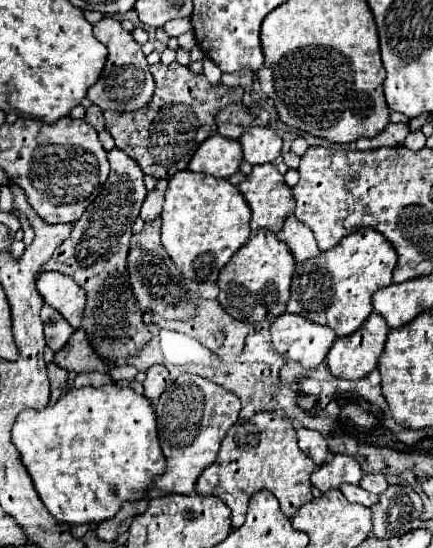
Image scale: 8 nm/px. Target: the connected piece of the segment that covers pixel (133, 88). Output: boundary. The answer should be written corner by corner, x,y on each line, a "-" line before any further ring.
102,18
98,24
94,24
94,36
108,48
108,62
98,82
88,90
88,98
102,110
134,112
142,108
154,94
154,78
148,70
150,66
140,44
114,18

